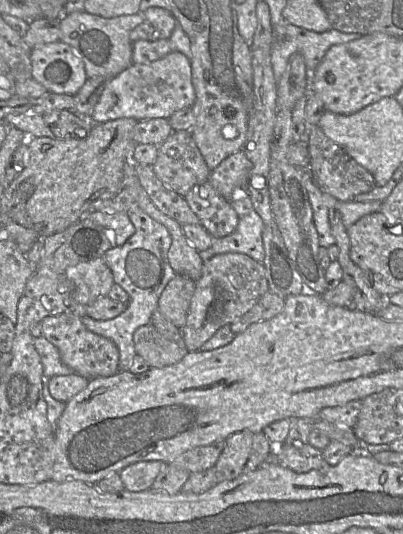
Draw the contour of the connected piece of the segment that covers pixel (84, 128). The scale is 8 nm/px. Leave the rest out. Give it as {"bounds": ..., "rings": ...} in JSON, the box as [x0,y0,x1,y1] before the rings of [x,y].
{"bounds":[42,110,96,138],"rings":[[[54,110],[42,118],[56,138],[85,138],[96,123],[91,116],[71,110]]]}

